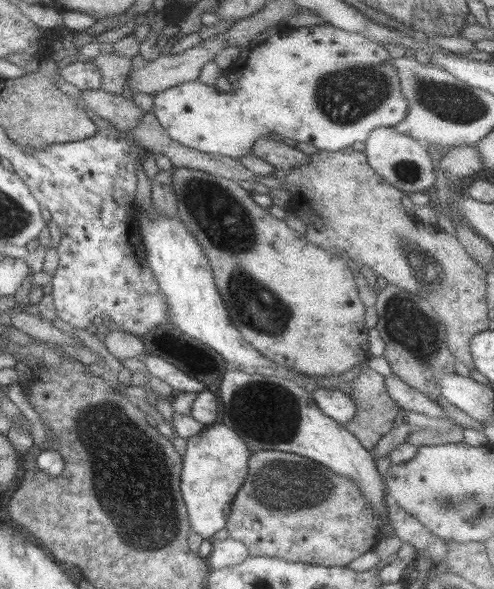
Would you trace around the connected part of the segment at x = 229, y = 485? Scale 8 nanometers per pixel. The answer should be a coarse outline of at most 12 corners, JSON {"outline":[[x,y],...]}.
{"outline":[[224,423],[187,439],[191,531],[226,527],[252,454]]}

